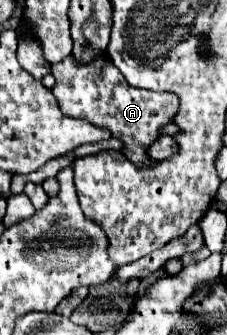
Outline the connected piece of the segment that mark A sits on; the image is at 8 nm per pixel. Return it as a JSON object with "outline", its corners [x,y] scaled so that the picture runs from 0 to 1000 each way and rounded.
{"outline":[[[449,161],[396,191],[335,203],[335,173],[300,167],[282,185],[229,197],[229,221],[247,233],[247,251],[229,263],[229,281],[247,287],[256,322],[317,352],[388,358],[441,382],[476,382],[502,412],[529,412],[546,424],[546,460],[590,490],[678,490],[643,466],[643,442],[687,424],[705,406],[705,382],[740,364],[758,364],[758,346],[775,340],[784,299],[758,281],[705,281],[705,275],[652,275],[617,263],[581,263],[555,251],[546,227],[529,227],[520,203],[485,191],[476,167]]]}

